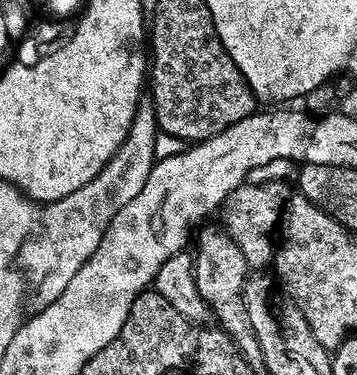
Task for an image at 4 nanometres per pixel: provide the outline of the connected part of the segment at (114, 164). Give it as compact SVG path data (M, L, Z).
M142 97L123 144L95 180L89 181L79 192L48 203L42 209L38 234L24 242L16 258L16 267L30 284L29 296L33 298L34 311L43 310L59 300L75 274L98 250L118 212L139 194L157 161L154 150L158 132L153 101L150 97Z

